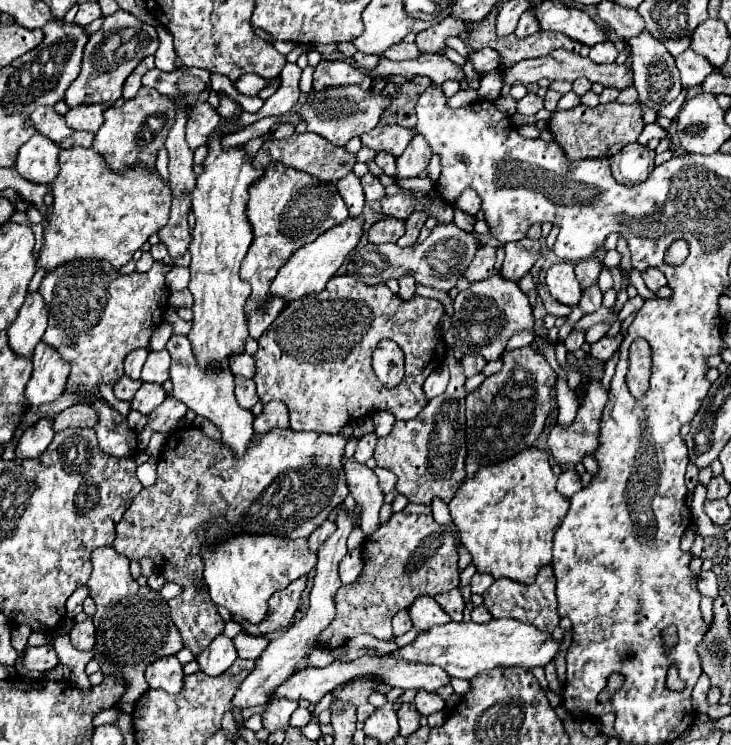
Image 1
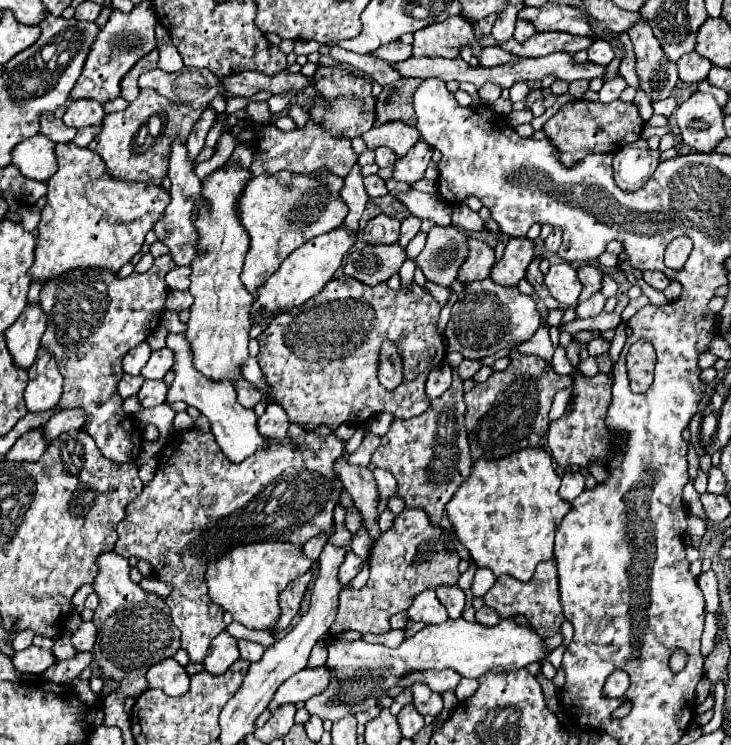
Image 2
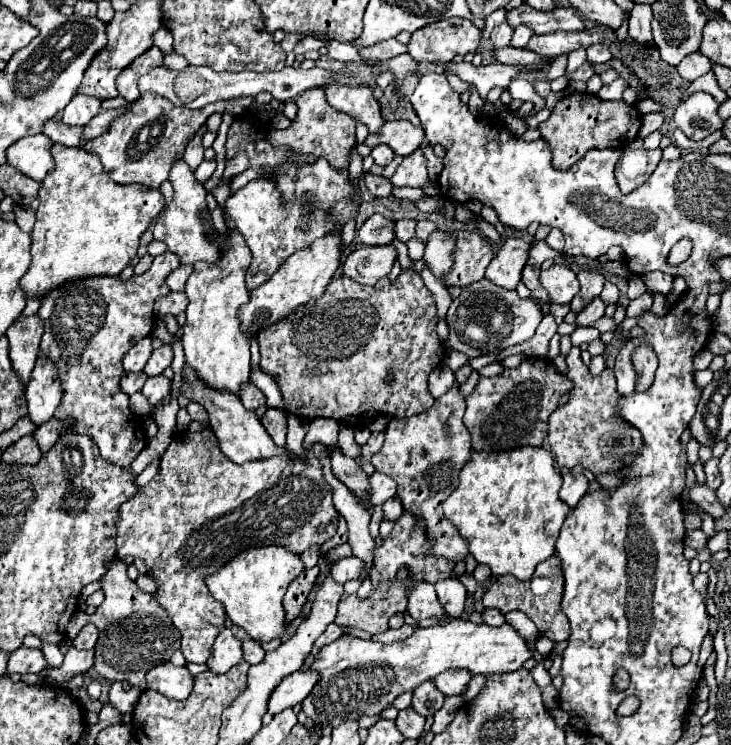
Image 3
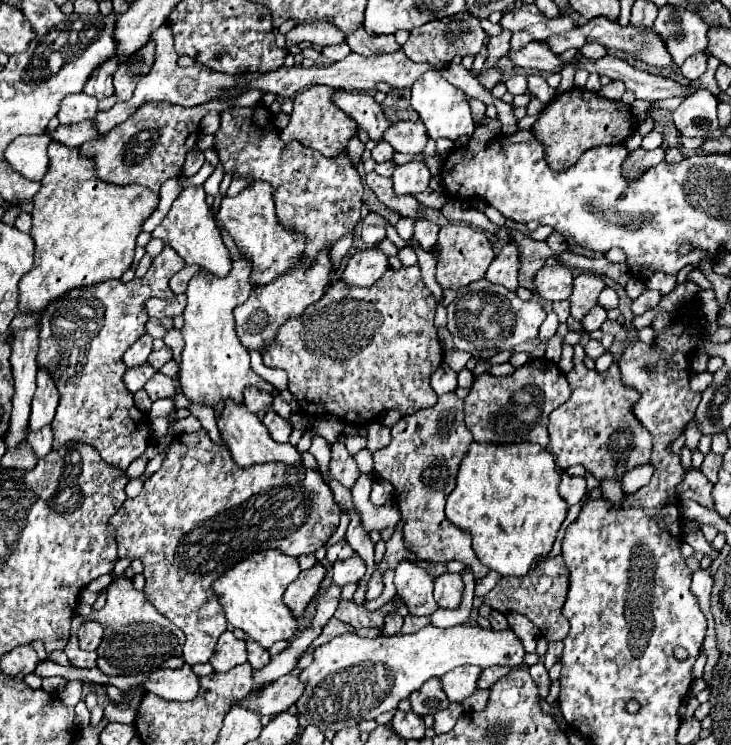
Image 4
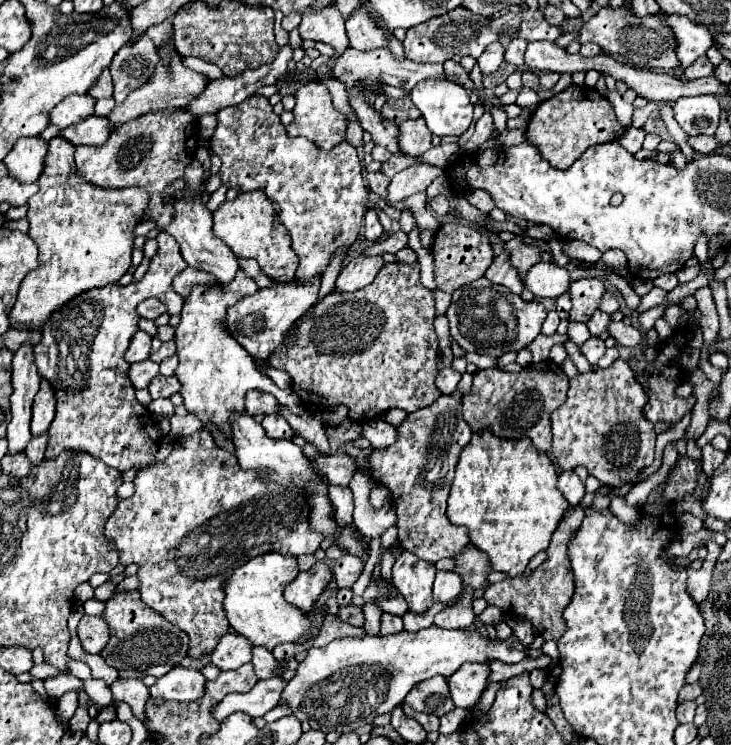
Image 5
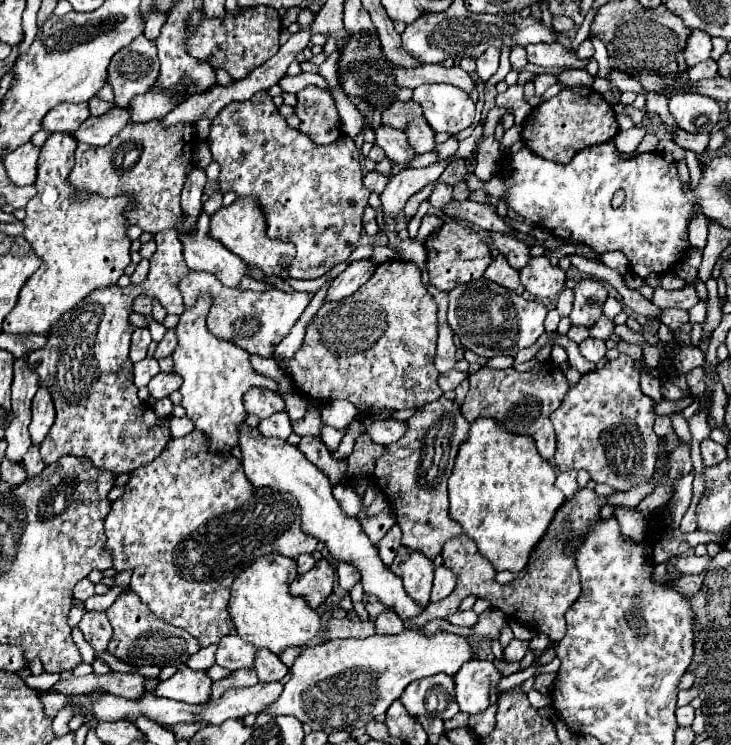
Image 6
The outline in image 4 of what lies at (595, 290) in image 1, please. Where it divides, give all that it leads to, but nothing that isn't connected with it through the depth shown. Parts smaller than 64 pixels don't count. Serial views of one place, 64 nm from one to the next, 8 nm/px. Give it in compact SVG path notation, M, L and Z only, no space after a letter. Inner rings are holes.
M594 306L588 314L586 314L586 318L582 320L582 326L588 330L588 332L596 332L596 330L600 330L600 326L602 326L602 322L606 322L606 310L604 308L600 308L600 306Z

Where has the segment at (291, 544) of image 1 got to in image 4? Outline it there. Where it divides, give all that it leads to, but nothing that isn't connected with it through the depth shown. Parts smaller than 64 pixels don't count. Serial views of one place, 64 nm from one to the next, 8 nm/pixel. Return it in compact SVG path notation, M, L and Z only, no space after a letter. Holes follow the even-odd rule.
M264 550L248 556L230 568L222 578L214 582L214 592L220 594L220 604L226 612L228 622L234 628L240 628L250 640L258 642L264 648L270 648L278 640L292 640L300 632L298 618L292 616L290 608L282 602L286 586L300 574L297 558L286 556L278 550Z

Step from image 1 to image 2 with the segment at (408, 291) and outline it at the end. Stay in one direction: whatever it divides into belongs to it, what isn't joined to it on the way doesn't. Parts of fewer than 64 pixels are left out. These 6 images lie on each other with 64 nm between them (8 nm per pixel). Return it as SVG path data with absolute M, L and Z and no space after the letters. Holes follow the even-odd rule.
M406 258L404 264L402 264L402 268L400 268L400 272L398 272L400 278L402 278L402 288L410 288L410 280L414 278L414 270L416 270L414 260Z

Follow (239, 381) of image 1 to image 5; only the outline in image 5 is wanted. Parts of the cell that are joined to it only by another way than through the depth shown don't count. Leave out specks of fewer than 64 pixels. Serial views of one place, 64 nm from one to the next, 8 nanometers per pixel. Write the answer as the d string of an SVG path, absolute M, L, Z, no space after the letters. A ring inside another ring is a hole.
M250 390L246 394L246 412L250 416L256 416L256 414L274 414L280 410L280 404L278 400L268 394L268 392L260 392L260 390Z

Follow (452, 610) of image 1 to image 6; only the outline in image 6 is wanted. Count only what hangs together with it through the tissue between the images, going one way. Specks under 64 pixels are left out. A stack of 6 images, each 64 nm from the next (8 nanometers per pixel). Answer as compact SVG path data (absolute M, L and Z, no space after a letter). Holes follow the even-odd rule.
M438 566L436 568L436 576L434 576L434 588L432 588L432 602L438 602L442 598L446 598L456 586L456 576L452 574L450 568L446 566Z

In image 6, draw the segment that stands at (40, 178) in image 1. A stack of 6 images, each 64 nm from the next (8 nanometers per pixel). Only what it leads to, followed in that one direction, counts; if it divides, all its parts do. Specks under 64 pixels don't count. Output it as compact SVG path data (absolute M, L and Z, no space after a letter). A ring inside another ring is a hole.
M22 144L14 152L6 154L4 168L14 186L28 186L36 180L36 162L40 156L40 148L34 144Z

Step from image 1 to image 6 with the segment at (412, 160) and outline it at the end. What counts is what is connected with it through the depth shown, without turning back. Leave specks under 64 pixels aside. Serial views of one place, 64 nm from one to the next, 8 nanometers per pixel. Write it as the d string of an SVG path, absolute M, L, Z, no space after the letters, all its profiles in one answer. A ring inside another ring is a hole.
M436 162L426 168L406 168L398 172L380 194L384 214L388 218L396 218L404 210L408 198L422 190L426 184L434 182L444 172L446 166L448 162Z

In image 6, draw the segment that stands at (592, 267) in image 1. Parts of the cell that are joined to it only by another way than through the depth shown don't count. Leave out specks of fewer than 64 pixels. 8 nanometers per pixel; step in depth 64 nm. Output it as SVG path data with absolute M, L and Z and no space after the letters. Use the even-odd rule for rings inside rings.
M580 280L574 288L574 308L570 312L570 320L574 326L590 328L596 324L598 316L602 316L602 304L608 298L606 288L598 280Z

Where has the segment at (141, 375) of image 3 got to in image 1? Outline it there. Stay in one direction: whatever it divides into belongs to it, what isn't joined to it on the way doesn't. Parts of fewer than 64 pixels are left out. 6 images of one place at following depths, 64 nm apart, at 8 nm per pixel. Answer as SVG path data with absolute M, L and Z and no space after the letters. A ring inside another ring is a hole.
M122 376L116 384L114 384L114 394L118 400L132 400L134 392L142 386L142 380L130 380L128 376Z

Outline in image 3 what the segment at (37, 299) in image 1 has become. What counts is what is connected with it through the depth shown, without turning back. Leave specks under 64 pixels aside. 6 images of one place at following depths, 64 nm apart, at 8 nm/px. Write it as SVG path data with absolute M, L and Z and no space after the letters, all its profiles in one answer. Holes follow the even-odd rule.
M38 316L16 320L6 332L10 340L10 360L22 386L28 384L30 372L36 366L42 332L44 332L44 324Z

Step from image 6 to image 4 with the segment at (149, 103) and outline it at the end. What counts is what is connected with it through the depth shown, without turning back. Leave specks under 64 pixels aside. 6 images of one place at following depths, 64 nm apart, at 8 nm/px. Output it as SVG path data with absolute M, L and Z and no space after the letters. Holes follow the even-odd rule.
M162 24L158 30L154 30L152 40L156 42L156 62L152 66L152 70L138 82L138 86L134 90L134 96L130 100L118 102L108 112L96 114L94 120L96 120L98 132L106 134L106 132L110 132L110 128L122 124L122 120L128 120L144 104L144 100L170 102L170 104L178 104L178 106L198 106L198 104L204 104L204 102L212 100L214 96L218 96L220 90L226 90L226 88L234 86L234 80L236 80L234 76L214 72L206 66L192 66L192 68L178 66L178 54L174 52L174 40L172 40L172 32L170 32L168 24Z

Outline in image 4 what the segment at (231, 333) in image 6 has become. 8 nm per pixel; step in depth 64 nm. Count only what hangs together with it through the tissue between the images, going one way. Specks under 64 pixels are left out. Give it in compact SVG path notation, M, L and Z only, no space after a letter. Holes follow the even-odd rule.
M324 250L318 254L318 260L312 264L312 268L302 268L302 262L298 262L290 274L266 286L256 286L250 298L238 308L234 308L236 334L242 346L248 350L264 352L264 348L274 342L274 336L278 334L278 328L282 328L282 324L286 324L290 318L300 316L310 304L314 304L324 294L324 286L330 278L330 268L330 254ZM184 266L180 272L176 272L172 278L170 278L170 288L176 292L176 294L184 294L186 288L188 288L188 282L192 280L192 276L196 276L200 272L200 268L196 266Z

